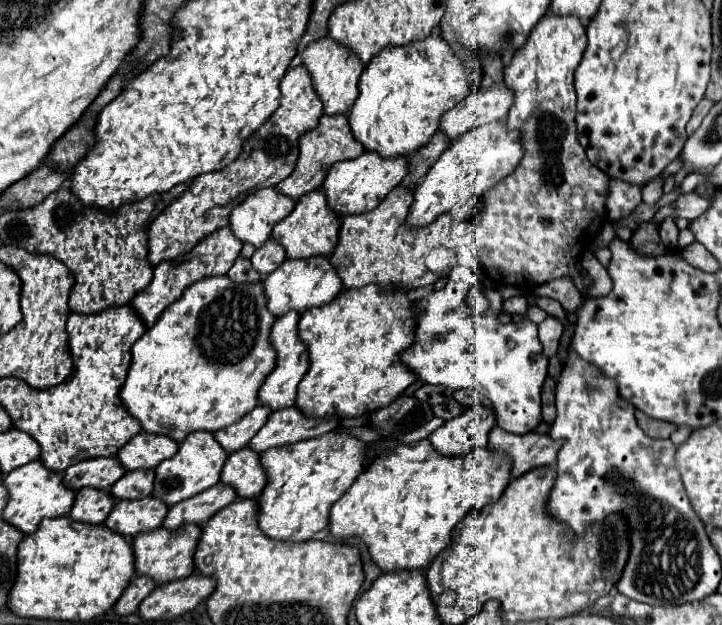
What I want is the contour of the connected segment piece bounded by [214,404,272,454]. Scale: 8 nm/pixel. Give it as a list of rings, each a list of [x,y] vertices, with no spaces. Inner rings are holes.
[[[258,404],[250,414],[246,414],[238,424],[232,424],[230,428],[222,428],[222,432],[214,432],[216,442],[224,448],[224,452],[232,454],[236,450],[242,450],[250,438],[266,424],[270,416],[270,408]]]

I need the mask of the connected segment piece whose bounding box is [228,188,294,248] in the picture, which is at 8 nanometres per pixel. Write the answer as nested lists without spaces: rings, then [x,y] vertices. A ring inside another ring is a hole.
[[[266,188],[246,196],[246,200],[230,214],[230,230],[242,244],[254,244],[260,248],[268,238],[276,222],[292,212],[294,202],[288,196],[280,196],[276,188]]]

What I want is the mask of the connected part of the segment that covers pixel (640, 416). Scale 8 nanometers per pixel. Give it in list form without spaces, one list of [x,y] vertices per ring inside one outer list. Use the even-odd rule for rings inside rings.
[[[636,412],[636,420],[638,420],[638,426],[640,426],[650,438],[670,438],[670,434],[676,432],[676,426],[674,426],[674,424],[658,422],[658,420],[646,416],[644,412]]]

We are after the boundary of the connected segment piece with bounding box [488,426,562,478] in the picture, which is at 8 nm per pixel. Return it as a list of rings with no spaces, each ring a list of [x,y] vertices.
[[[498,426],[490,432],[490,440],[488,440],[488,448],[492,452],[502,452],[510,458],[512,478],[520,478],[522,474],[540,466],[554,466],[560,446],[562,442],[550,440],[548,434],[528,432],[518,436]]]

